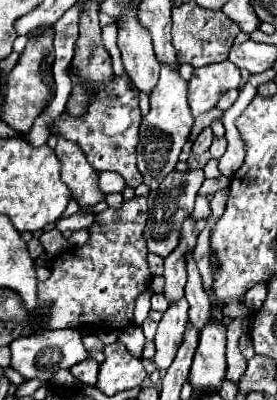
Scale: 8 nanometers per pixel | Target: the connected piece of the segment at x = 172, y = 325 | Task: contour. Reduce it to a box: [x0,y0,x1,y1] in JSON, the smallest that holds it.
[153,301,189,371]

